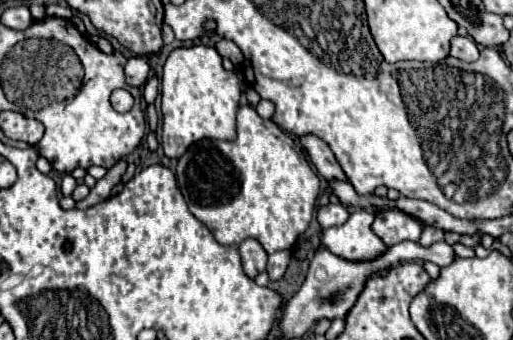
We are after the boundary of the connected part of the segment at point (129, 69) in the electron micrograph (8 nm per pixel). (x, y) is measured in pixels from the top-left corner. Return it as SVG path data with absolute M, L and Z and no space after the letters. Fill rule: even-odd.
M133 55L127 65L125 65L125 77L127 77L127 83L133 85L133 87L141 87L147 77L149 77L149 59L145 55Z

